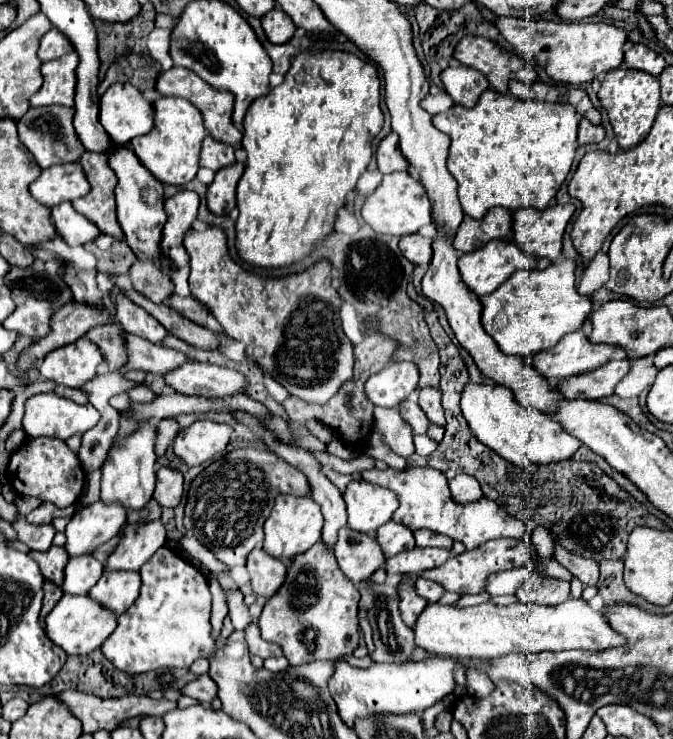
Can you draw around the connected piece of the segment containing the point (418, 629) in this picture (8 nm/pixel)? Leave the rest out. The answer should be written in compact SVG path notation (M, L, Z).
M568 599L562 605L494 605L482 603L474 607L456 607L442 603L428 603L414 623L414 643L434 655L454 657L502 657L508 653L538 653L538 651L564 651L588 649L602 651L608 647L624 645L624 637L610 629L600 611L592 611L586 601Z

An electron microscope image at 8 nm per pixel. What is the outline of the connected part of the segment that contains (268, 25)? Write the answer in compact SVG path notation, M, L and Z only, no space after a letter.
M280 9L268 11L262 17L262 27L266 31L268 41L272 41L272 43L286 43L296 31L294 21L290 21L290 17L286 13L282 13Z

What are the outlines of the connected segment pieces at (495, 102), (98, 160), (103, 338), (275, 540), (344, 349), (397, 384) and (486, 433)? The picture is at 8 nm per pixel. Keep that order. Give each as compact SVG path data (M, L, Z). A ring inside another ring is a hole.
M486 89L472 109L454 105L450 111L436 115L432 123L452 141L448 153L448 171L458 181L462 211L474 219L484 217L488 209L498 205L510 211L520 207L546 209L550 199L556 197L560 185L564 183L577 149L578 113L572 105L544 101L524 103L512 95L500 95L492 89Z
M84 153L80 157L80 165L92 185L90 193L82 199L76 199L72 205L78 213L90 219L98 229L114 239L124 239L124 233L116 221L116 203L114 203L114 187L118 185L116 173L108 165L106 155Z
M112 321L110 325L96 325L88 333L90 341L100 347L110 371L118 371L122 365L126 365L126 347L122 347L122 333L124 329L120 329L118 321Z
M278 495L274 499L274 509L264 523L264 551L278 559L292 559L310 549L320 539L322 523L322 511L312 497Z
M206 227L204 231L192 229L184 247L190 255L190 293L200 303L208 305L210 313L220 321L224 333L232 339L246 343L248 355L266 371L276 377L284 387L298 389L298 395L318 395L318 401L330 401L340 385L352 377L352 343L342 331L338 313L338 291L330 283L330 263L320 259L310 269L286 275L284 279L268 279L252 271L244 271L228 253L228 241L222 227Z
M394 361L366 381L366 395L374 405L398 407L418 387L418 367Z
M466 383L460 407L474 437L478 437L478 441L518 467L528 467L528 463L546 465L552 461L568 459L582 445L574 435L566 433L548 413L538 413L536 409L518 405L510 389L504 385Z

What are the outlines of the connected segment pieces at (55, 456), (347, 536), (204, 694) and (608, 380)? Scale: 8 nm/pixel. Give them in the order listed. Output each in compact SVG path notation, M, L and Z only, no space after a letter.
M38 437L24 443L10 457L6 477L16 493L34 495L40 501L50 501L58 509L66 509L80 501L80 495L86 485L86 473L78 461L78 457L68 449L62 439Z
M342 527L338 531L334 553L336 553L342 573L354 585L366 581L376 569L384 567L384 553L378 541L370 535L354 533L348 527Z
M208 673L196 677L194 681L190 681L190 685L184 685L182 689L182 695L198 699L202 705L210 705L216 693L218 693L218 685L214 685L214 679L208 677Z
M612 359L606 365L594 369L592 373L574 375L570 379L564 379L560 385L562 393L566 397L586 397L586 399L602 399L614 393L614 387L626 377L632 369L630 359Z

